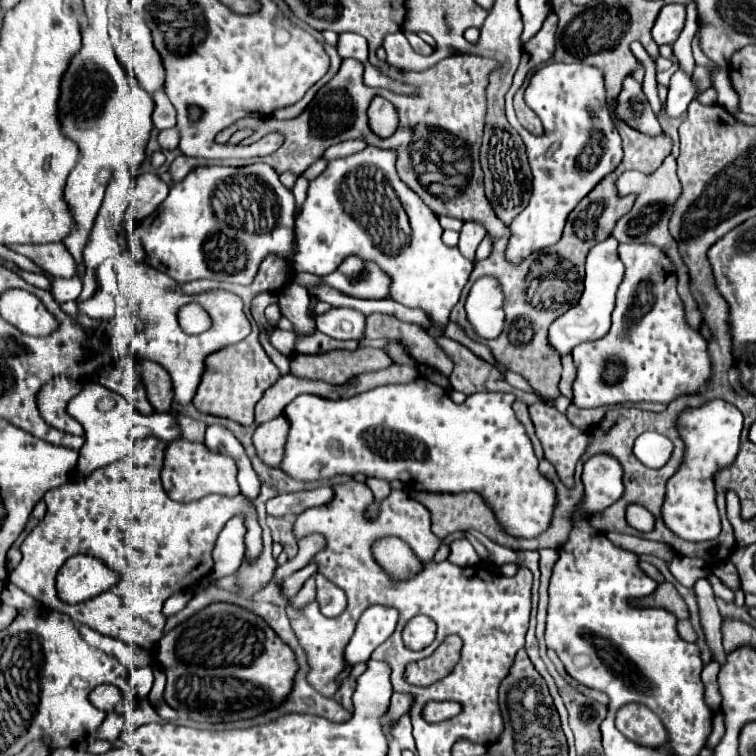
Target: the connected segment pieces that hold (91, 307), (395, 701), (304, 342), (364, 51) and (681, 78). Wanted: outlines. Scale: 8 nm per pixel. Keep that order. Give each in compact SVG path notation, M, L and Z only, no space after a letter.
M96 292L90 300L80 302L78 308L80 308L80 312L84 312L90 318L100 320L100 322L106 322L114 316L114 300L106 292Z
M394 692L392 694L392 700L390 700L390 706L388 706L388 712L386 712L386 722L398 722L400 716L408 714L410 708L414 704L414 696L412 694L406 694L406 692Z
M318 330L314 334L298 334L296 336L295 350L302 354L318 354L318 352L328 352L334 348L356 348L360 342L358 340L346 340L338 342L334 338L328 338L326 334L320 334Z
M344 32L338 36L338 54L340 58L356 58L358 62L366 64L368 58L368 44L366 38L354 32Z
M678 70L678 72L672 76L668 88L670 88L670 92L668 92L668 100L666 100L666 106L664 106L666 116L678 118L678 116L682 116L682 114L686 112L688 104L690 104L692 98L694 98L694 90L696 90L696 88L694 88L692 78L688 78L682 70Z

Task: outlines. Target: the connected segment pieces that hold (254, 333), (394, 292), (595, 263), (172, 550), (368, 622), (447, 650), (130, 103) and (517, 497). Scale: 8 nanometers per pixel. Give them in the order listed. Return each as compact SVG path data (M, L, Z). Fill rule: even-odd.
M194 280L194 282L178 284L178 286L184 294L198 294L202 290L202 286L224 286L224 290L232 290L234 294L238 294L242 298L244 313L251 324L250 336L240 340L238 344L218 350L216 354L210 354L206 358L204 374L202 374L202 382L196 390L194 406L204 414L228 418L242 426L250 426L254 422L254 404L260 400L262 392L280 378L278 368L268 358L268 354L264 352L264 348L259 342L260 331L250 312L250 302L254 298L254 282L252 282L252 286L238 286L238 284L220 284L214 280Z
M366 146L362 152L332 160L326 170L310 182L306 202L296 218L298 254L294 256L294 270L324 276L336 270L336 266L340 266L340 262L344 262L348 256L360 256L364 262L376 262L376 266L380 266L388 278L392 278L390 298L408 308L424 310L432 322L428 334L438 340L474 266L460 254L456 246L446 246L442 242L442 226L438 216L398 178L396 158L396 150Z
M606 238L604 242L596 244L586 258L586 280L584 280L584 294L580 298L580 302L570 308L566 314L562 314L560 318L556 318L548 330L548 340L554 352L558 352L558 356L564 356L568 352L572 352L572 348L576 344L588 342L588 340L598 340L602 338L608 328L610 328L610 314L614 310L614 296L618 290L618 284L622 282L624 276L624 266L618 258L618 242L616 238Z
M158 438L138 440L134 450L122 460L104 466L104 470L94 470L82 482L66 482L48 490L44 496L48 506L46 516L20 546L22 560L10 574L12 584L46 608L68 614L72 620L82 622L104 636L124 640L126 644L144 650L154 650L164 635L164 600L190 588L202 574L212 570L212 548L230 516L244 514L244 562L252 564L262 552L262 528L258 526L252 502L242 494L208 494L188 504L170 500L160 482L164 448L166 444ZM76 554L100 558L120 576L120 580L110 590L70 606L56 596L56 574L64 562Z
M370 606L358 620L356 632L344 650L346 666L368 662L370 654L394 632L398 622L396 608Z
M448 636L436 650L432 656L412 662L406 668L404 678L412 684L412 686L430 686L436 680L444 678L446 674L452 672L452 668L456 666L458 658L460 658L460 648L462 648L462 640L458 636Z
M84 26L82 28L82 48L72 58L68 70L62 78L62 94L60 94L62 130L80 148L80 160L74 166L74 170L68 174L66 188L64 188L64 198L68 202L68 208L72 210L72 216L76 218L76 230L72 230L63 240L64 245L76 260L80 276L86 274L82 251L87 243L88 234L94 228L94 220L98 216L98 210L100 210L100 204L102 204L102 198L104 198L104 186L98 182L98 172L114 168L116 162L118 164L132 164L132 172L138 170L138 166L142 164L142 160L146 156L146 142L148 142L150 130L152 130L152 118L150 118L152 110L154 110L154 104L150 104L150 94L136 84L130 70L116 58L114 50L112 50L112 44L98 38L98 34L92 28Z
M424 376L406 384L378 386L344 400L302 394L284 410L290 430L280 468L298 482L318 482L338 474L354 476L362 472L382 480L400 480L406 486L420 484L420 490L426 492L476 492L484 498L486 506L494 510L500 528L508 536L538 538L552 524L558 496L554 484L538 470L538 458L534 456L532 442L526 436L524 426L514 416L512 402L514 394L480 392L468 396L462 404L454 404L444 388Z

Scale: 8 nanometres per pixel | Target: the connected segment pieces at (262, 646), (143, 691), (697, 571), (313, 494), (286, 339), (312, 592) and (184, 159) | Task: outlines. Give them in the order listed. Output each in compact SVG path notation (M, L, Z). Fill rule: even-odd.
M210 604L176 626L160 640L156 658L168 676L164 690L168 706L210 724L252 718L278 706L290 694L298 670L294 652L272 628L232 604Z
M138 668L138 670L130 672L130 684L140 698L146 698L150 694L152 682L154 682L154 676L152 676L150 668Z
M674 556L674 560L668 564L672 576L686 588L692 588L698 578L704 578L704 564L698 558L684 558L684 556Z
M316 488L316 490L304 490L296 494L280 494L266 502L268 516L298 516L304 510L312 506L324 506L332 502L334 490L332 488Z
M274 330L270 334L270 344L280 350L286 356L294 354L294 332L286 332L286 330Z
M310 578L310 580L302 586L302 590L298 592L298 596L290 600L290 606L292 606L294 610L302 610L308 602L314 602L314 598L316 598L316 586L314 586L314 580Z
M178 156L172 164L170 164L170 176L172 176L172 184L176 184L176 182L180 182L190 170L192 170L192 166L194 166L194 158L190 158L190 156Z

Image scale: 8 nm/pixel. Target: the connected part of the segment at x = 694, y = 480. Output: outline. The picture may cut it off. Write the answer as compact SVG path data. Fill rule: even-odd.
M708 400L698 408L686 408L676 418L676 430L684 440L686 452L678 472L666 484L662 518L666 526L682 540L704 542L716 540L720 534L720 512L716 506L716 474L736 460L740 450L742 414L724 400ZM694 512L694 514L690 514Z

